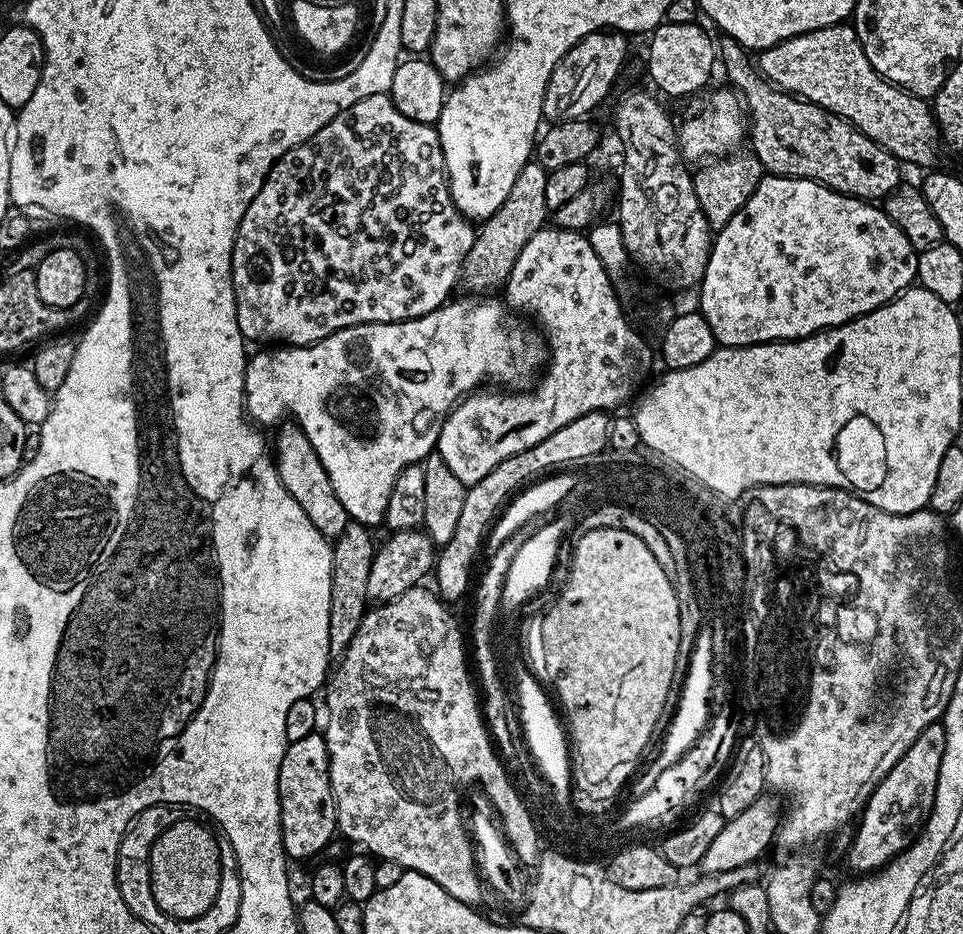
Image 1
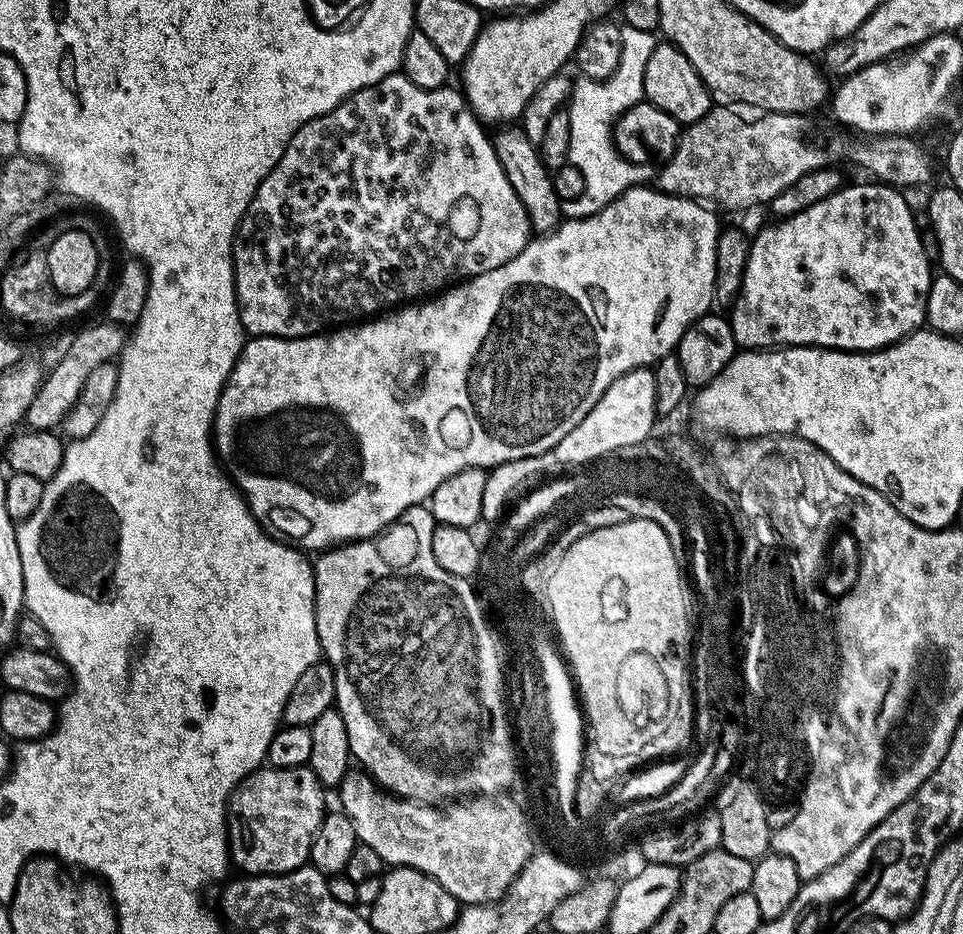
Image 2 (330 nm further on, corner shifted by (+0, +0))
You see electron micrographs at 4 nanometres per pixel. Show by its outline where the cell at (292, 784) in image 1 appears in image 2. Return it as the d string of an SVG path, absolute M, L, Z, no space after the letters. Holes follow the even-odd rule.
M261 766L244 777L226 805L228 814L228 842L230 845L230 860L244 874L254 876L280 876L283 872L292 872L303 868L309 863L312 854L312 843L318 826L324 821L326 789L318 782L311 768L273 768Z

